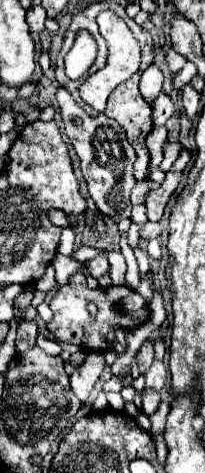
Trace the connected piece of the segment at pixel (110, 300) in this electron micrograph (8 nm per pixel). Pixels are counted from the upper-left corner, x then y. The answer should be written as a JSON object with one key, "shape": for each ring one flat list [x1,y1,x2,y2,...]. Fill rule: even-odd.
{"shape":[[82,272,75,273,69,279,67,287,59,287,59,291,55,293,53,301,49,303,49,307,53,309,55,317,51,323,47,323,47,329,53,333,53,337,61,343,71,343,83,349,91,349,91,351,107,351,113,347,115,335,113,329,121,327,121,329,133,329,141,323,147,321,149,317,149,305,145,299,141,299,133,289,125,291,105,291,105,293,97,293,91,291,87,287,86,277],[93,301,99,307,99,315,91,317,87,311,87,303]]}

